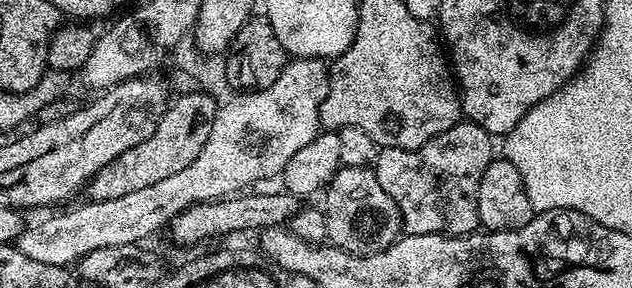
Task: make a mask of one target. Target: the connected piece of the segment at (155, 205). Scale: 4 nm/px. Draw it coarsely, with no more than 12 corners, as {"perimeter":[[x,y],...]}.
{"perimeter":[[287,61],[219,105],[188,168],[86,200],[18,250],[70,268],[141,243],[196,202],[281,175],[320,133],[330,72]]}

